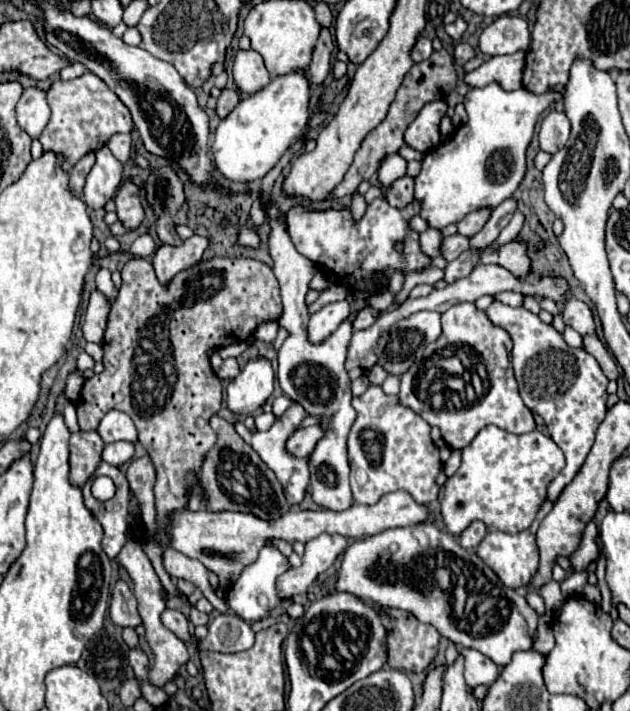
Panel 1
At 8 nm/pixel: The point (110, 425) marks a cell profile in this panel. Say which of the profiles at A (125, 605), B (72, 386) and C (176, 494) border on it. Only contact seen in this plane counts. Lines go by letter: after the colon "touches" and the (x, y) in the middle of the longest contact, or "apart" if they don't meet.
A: apart
B: apart
C: touches (122, 412)

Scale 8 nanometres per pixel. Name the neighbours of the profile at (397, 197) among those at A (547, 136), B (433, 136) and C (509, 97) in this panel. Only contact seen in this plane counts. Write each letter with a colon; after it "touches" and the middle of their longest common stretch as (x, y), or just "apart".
A: apart
B: apart
C: touches (414, 187)

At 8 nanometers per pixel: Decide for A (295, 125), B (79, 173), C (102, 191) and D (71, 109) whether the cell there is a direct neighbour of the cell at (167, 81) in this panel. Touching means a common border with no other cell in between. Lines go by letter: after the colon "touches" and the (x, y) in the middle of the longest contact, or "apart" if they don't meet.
A: touches (211, 157)
B: apart
C: apart
D: touches (116, 95)

